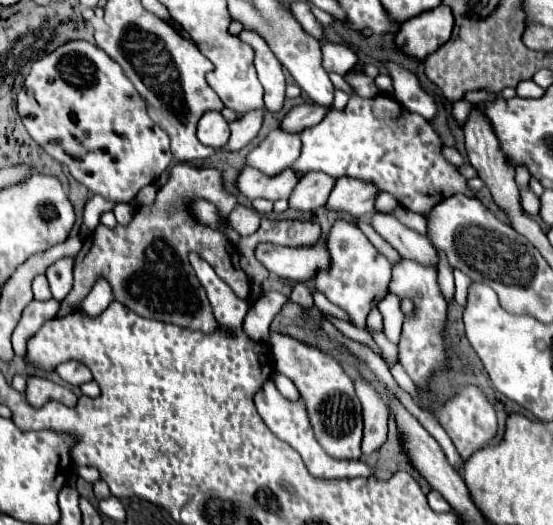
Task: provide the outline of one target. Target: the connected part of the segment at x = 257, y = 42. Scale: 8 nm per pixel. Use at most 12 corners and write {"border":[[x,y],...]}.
{"border":[[250,29],[240,39],[254,47],[254,67],[264,87],[264,105],[284,105],[284,73],[266,41]]}

